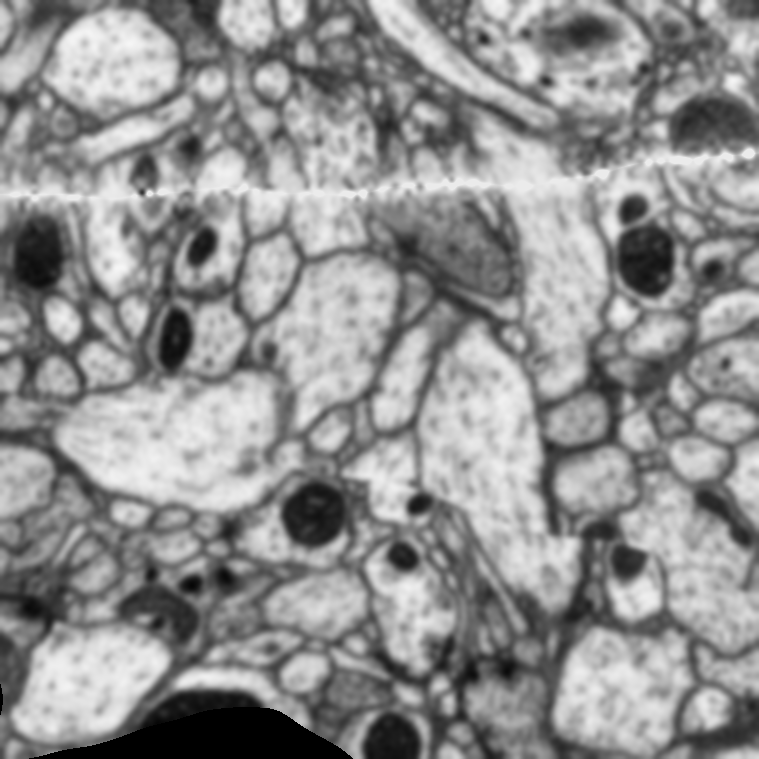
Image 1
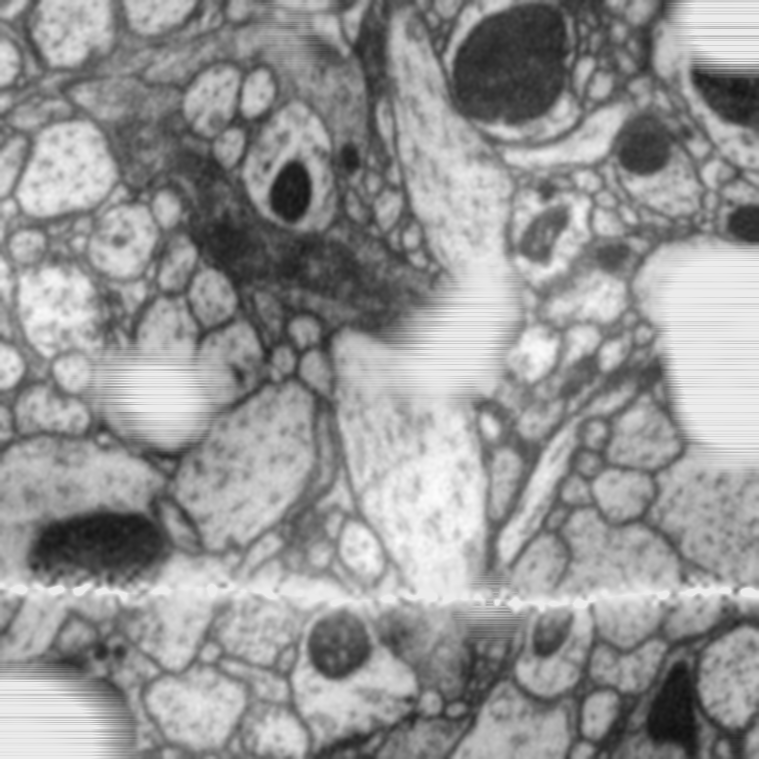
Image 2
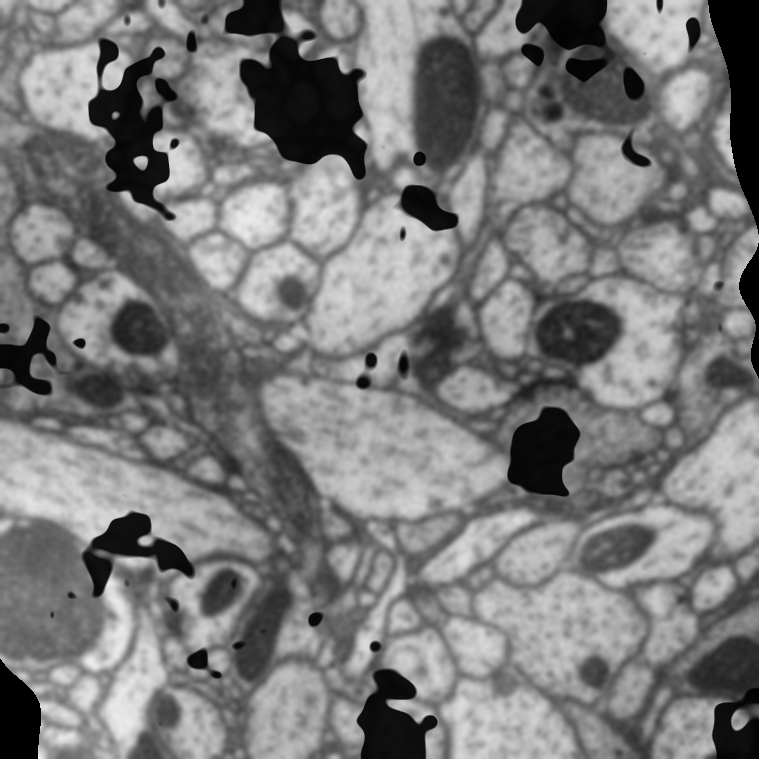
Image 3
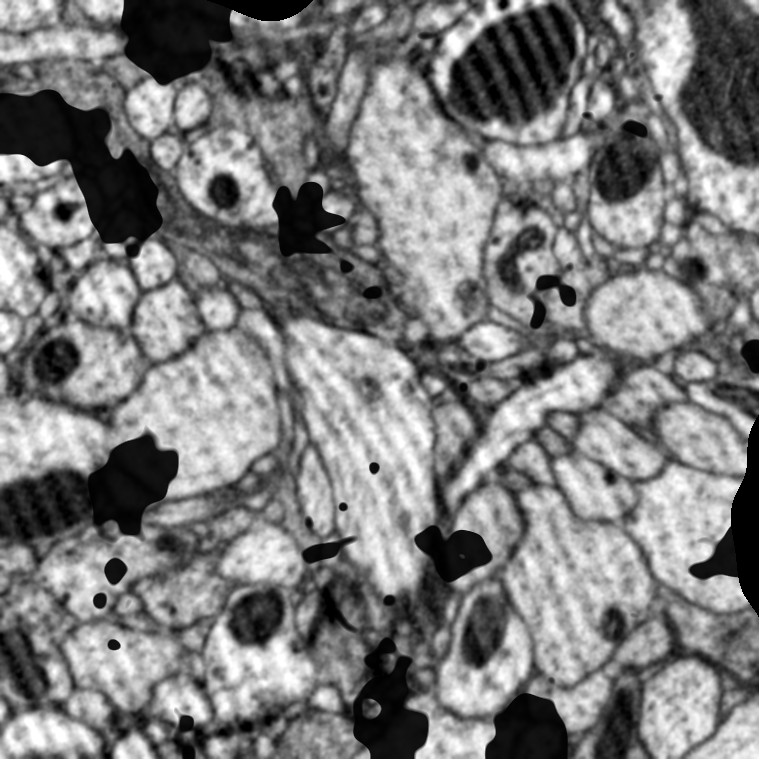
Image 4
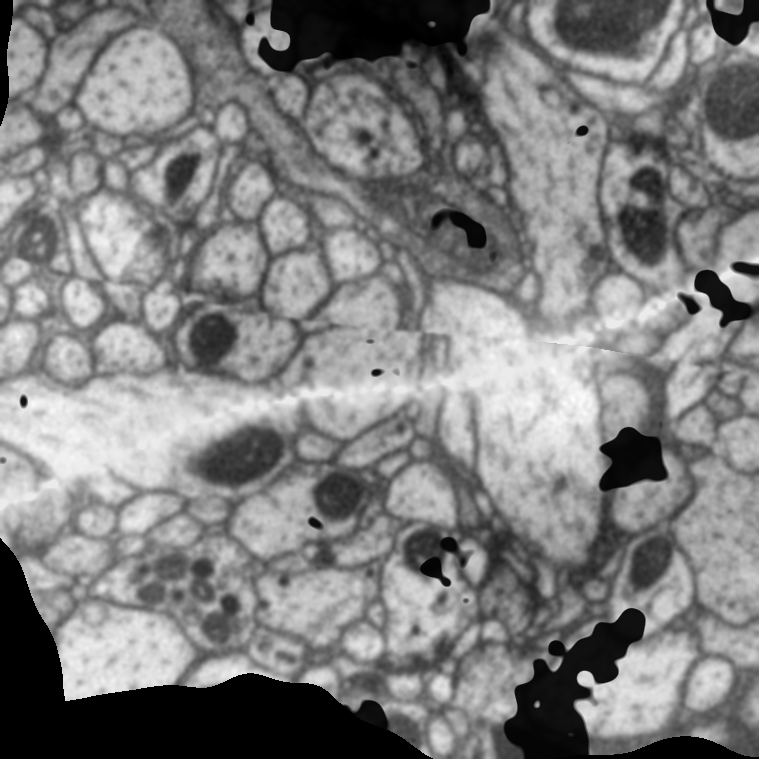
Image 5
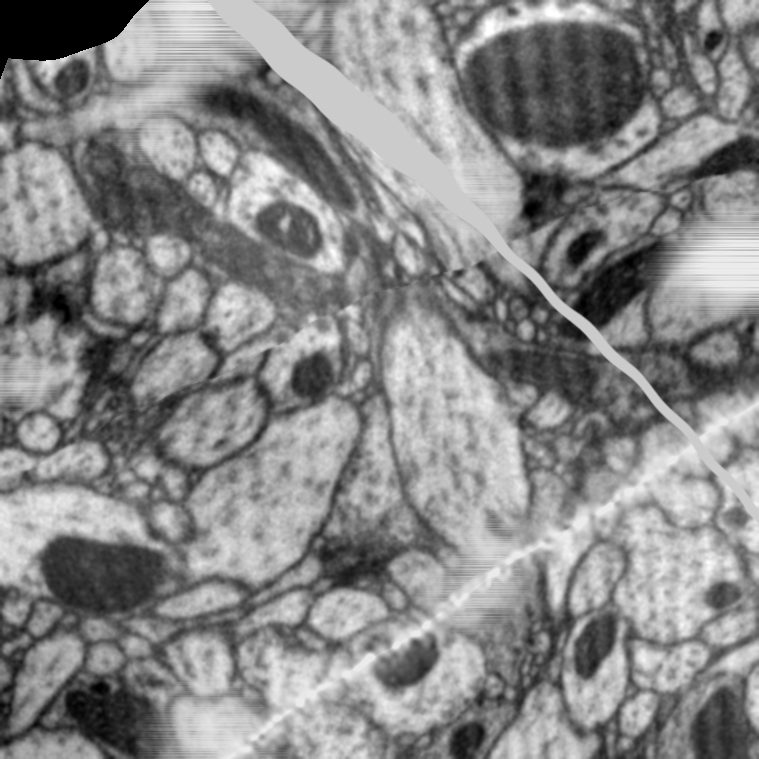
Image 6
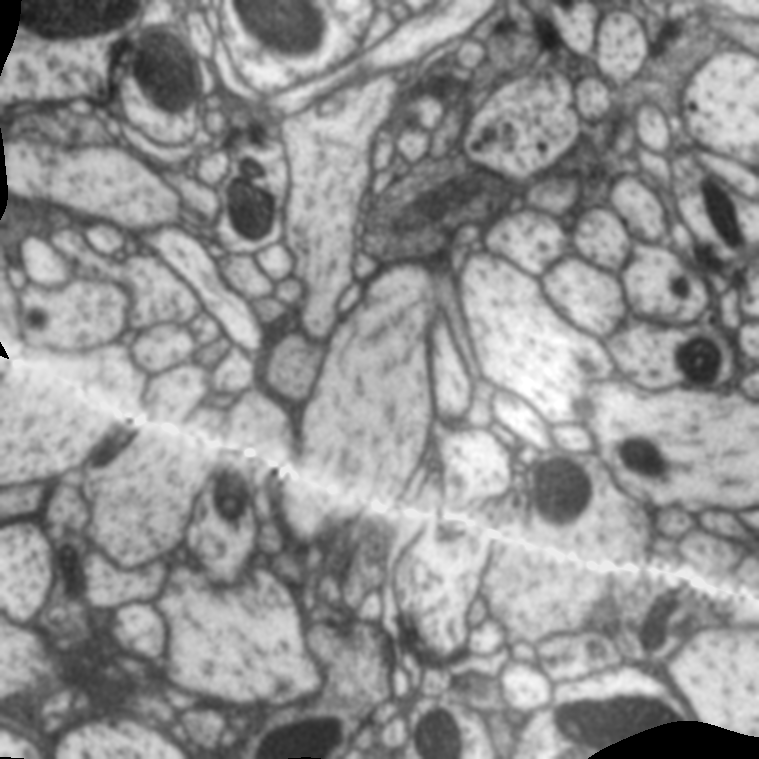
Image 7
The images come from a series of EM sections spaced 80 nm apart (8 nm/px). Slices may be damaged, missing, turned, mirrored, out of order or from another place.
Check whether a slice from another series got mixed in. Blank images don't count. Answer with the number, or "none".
none

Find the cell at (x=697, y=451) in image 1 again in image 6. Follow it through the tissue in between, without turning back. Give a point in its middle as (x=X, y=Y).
(x=689, y=504)

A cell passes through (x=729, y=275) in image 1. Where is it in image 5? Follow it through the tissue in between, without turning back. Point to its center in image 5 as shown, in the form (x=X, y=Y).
(x=696, y=236)

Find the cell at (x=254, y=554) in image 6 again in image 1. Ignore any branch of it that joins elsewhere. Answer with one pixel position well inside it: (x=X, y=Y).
(x=328, y=344)

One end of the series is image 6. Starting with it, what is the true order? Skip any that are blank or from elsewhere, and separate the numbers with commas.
6, 3, 2, 4, 5, 7, 1

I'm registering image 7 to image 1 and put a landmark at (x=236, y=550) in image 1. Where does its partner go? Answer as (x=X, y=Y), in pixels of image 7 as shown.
(x=637, y=542)

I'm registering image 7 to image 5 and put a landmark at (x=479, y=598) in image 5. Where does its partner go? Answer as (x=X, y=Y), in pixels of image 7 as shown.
(x=389, y=569)

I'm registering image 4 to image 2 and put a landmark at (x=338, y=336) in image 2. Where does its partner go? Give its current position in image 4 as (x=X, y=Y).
(x=277, y=308)

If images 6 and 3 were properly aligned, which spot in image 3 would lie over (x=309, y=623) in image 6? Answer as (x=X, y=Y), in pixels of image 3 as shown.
(x=515, y=274)

